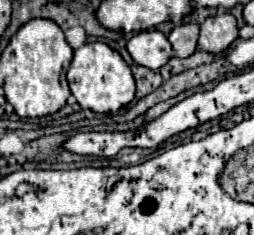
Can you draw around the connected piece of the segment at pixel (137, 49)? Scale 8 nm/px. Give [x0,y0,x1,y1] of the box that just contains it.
[126,30,172,70]

